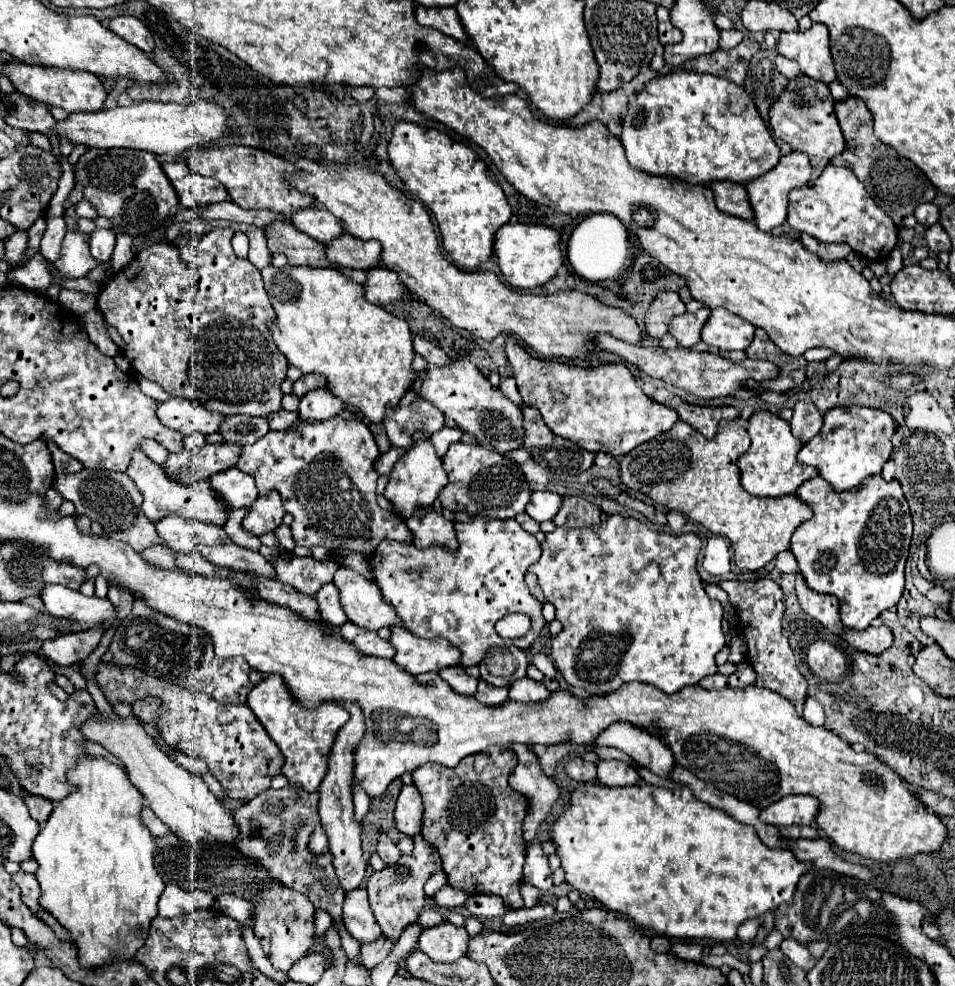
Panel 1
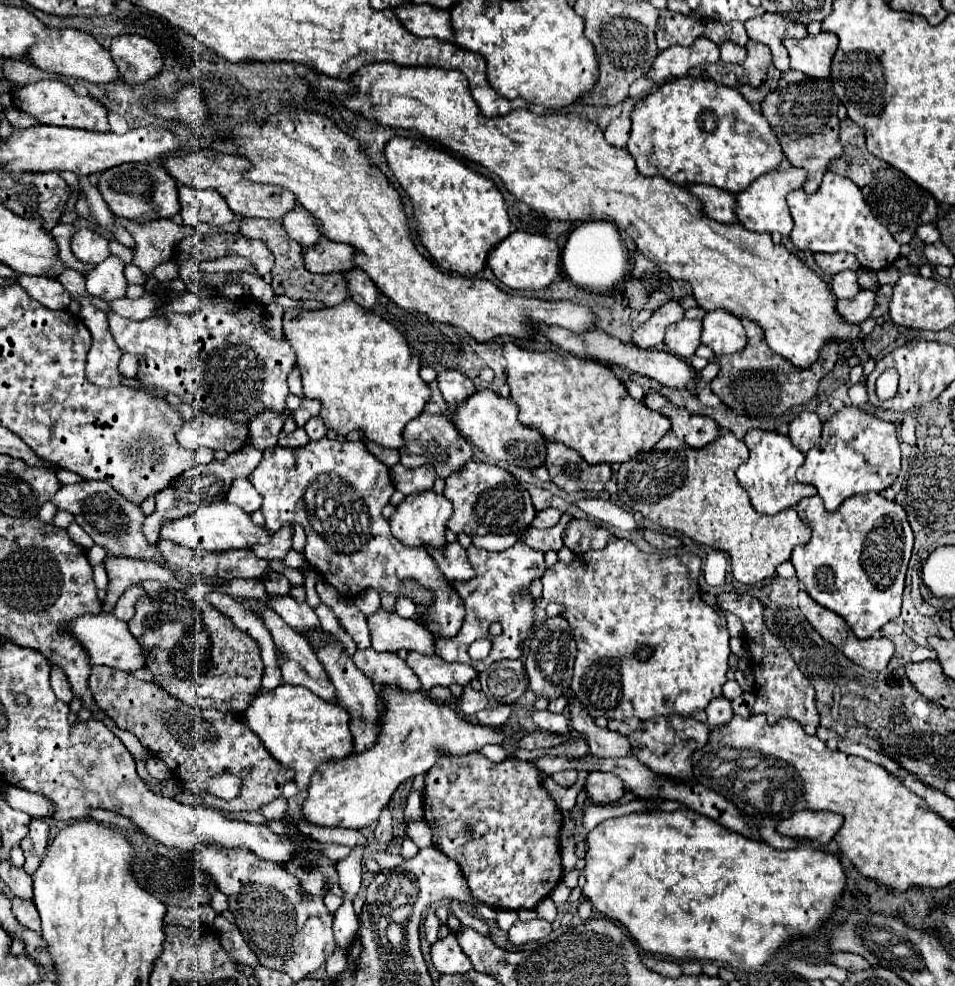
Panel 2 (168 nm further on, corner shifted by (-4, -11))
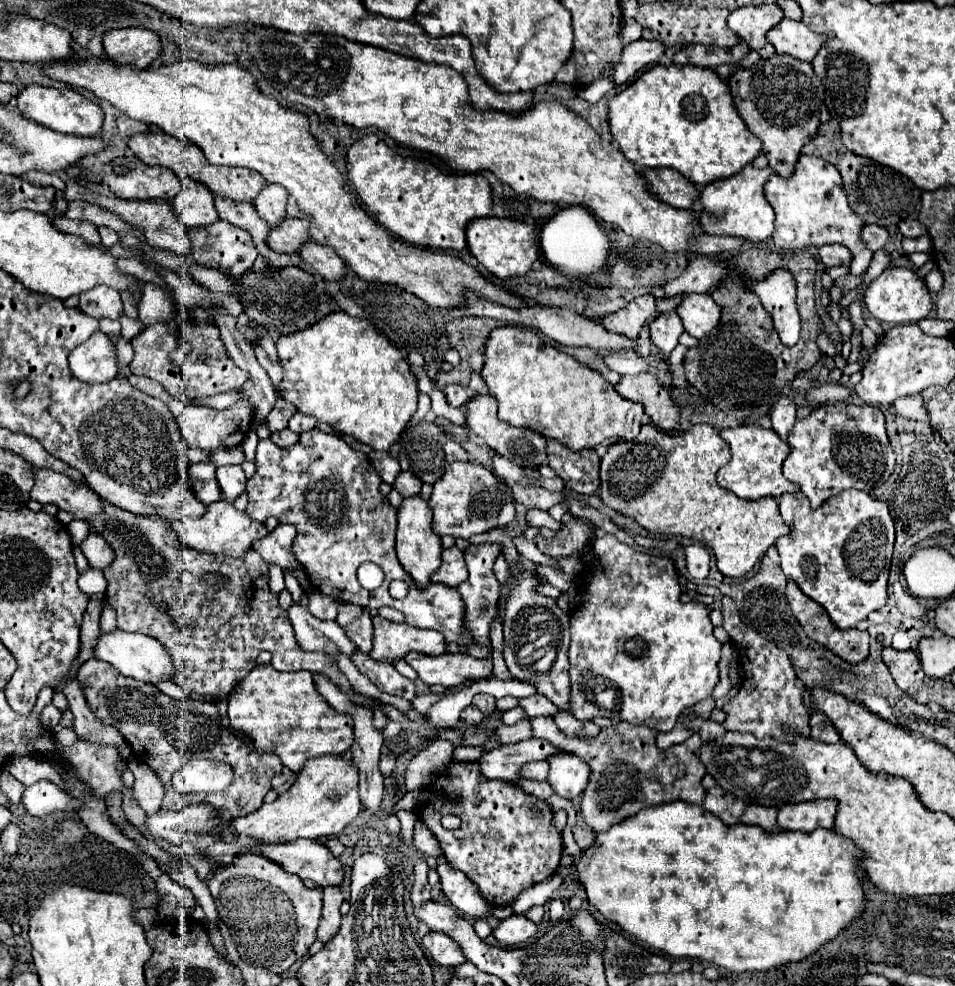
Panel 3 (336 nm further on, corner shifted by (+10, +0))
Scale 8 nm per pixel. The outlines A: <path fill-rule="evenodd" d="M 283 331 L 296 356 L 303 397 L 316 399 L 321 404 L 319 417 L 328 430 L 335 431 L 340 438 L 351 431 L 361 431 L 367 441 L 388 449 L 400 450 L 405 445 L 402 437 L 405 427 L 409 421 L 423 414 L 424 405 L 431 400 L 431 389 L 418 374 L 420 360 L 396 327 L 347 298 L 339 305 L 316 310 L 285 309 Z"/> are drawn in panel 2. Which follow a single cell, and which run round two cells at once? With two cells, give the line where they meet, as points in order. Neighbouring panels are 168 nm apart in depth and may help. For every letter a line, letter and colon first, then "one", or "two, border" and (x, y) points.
A: one

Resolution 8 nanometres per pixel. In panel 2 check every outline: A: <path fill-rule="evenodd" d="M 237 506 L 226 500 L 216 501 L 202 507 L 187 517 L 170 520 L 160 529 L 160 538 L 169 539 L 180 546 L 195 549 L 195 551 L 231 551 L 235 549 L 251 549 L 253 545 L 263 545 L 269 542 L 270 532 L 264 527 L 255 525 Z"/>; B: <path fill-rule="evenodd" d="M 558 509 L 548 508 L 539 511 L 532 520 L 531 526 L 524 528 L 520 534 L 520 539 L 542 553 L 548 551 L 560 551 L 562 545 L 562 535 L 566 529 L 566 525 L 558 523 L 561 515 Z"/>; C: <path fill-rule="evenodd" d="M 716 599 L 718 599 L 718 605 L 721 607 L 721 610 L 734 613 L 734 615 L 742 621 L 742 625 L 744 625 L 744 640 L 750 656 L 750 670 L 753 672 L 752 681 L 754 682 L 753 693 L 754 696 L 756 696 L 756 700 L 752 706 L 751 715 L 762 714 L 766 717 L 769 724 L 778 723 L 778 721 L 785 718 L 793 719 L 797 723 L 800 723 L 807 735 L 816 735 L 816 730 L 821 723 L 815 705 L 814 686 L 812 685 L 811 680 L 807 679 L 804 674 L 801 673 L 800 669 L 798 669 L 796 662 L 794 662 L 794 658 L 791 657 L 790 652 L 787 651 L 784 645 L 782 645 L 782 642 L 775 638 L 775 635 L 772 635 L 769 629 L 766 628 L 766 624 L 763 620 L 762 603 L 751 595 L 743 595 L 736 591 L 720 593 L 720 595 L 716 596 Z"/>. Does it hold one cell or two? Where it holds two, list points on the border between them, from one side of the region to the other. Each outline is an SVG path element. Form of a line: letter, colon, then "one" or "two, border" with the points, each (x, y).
A: one
B: two, border (558, 523), (547, 528), (531, 526)
C: one

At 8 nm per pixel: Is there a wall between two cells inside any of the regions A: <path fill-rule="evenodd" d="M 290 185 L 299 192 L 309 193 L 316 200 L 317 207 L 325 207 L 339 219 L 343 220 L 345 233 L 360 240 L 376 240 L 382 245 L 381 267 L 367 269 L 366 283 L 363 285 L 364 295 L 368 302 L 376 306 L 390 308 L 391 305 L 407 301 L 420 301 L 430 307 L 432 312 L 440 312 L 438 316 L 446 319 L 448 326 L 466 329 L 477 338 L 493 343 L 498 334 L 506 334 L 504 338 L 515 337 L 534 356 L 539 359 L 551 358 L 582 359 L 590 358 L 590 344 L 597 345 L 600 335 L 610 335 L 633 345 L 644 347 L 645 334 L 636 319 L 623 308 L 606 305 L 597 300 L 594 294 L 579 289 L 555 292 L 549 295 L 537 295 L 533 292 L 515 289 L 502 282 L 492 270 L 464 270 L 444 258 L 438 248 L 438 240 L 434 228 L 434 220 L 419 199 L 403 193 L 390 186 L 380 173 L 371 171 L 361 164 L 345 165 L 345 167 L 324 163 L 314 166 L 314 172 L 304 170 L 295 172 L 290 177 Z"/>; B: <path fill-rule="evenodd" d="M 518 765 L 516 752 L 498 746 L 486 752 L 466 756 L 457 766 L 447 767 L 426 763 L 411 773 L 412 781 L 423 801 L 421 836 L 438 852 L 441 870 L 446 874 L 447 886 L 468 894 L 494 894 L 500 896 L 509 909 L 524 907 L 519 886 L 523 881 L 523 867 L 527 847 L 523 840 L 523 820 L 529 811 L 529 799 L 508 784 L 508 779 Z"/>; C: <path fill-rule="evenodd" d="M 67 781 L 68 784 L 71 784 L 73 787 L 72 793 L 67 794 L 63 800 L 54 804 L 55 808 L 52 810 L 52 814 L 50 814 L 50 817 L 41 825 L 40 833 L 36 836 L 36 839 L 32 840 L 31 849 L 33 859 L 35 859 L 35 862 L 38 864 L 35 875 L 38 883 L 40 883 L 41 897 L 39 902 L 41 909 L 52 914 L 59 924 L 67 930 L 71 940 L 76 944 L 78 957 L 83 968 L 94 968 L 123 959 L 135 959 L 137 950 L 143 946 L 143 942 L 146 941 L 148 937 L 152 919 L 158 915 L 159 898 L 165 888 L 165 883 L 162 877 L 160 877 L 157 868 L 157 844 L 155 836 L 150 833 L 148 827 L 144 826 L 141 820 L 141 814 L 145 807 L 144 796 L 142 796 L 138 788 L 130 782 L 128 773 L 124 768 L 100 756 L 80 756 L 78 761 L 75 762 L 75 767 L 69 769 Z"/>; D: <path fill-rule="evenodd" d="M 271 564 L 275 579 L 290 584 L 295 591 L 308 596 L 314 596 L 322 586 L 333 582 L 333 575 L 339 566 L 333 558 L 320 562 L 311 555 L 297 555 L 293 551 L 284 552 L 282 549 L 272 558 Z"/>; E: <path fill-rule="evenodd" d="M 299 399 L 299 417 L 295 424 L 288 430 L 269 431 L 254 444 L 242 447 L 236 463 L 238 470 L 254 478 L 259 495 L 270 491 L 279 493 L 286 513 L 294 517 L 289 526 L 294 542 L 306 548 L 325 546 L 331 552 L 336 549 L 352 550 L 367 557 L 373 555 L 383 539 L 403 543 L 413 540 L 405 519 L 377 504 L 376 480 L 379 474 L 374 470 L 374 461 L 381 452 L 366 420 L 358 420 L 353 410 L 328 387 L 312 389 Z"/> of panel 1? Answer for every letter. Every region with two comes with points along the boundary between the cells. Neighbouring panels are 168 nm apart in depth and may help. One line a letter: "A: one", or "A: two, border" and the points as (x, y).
A: two, border (381, 267), (386, 266), (394, 271), (399, 279), (415, 295), (417, 300)
B: one
C: one
D: one
E: two, border (346, 407), (328, 419), (310, 421), (301, 416), (299, 417)

